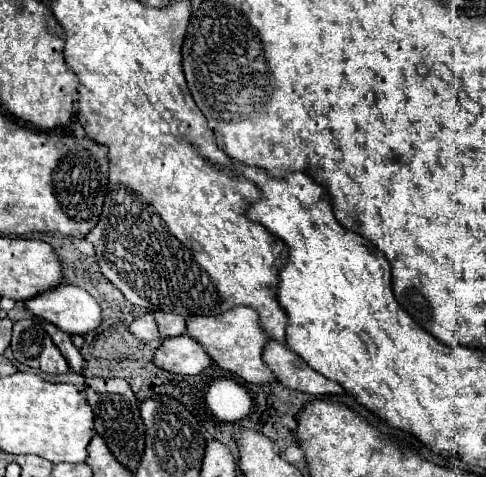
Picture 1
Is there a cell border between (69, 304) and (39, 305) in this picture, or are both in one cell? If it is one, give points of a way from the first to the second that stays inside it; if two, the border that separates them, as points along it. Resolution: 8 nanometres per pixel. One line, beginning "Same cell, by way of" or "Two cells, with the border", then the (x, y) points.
Same cell, by way of (54, 304)

